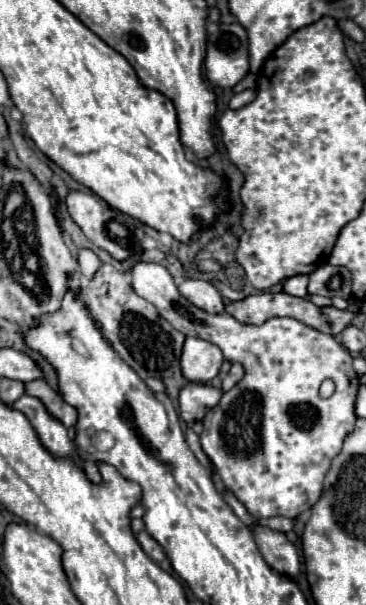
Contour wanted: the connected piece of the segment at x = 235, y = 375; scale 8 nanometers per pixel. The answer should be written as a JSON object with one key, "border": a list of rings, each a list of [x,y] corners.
{"border":[[[235,363],[235,365],[231,365],[231,369],[229,369],[227,377],[223,379],[221,389],[223,389],[223,391],[229,391],[229,389],[231,389],[231,387],[241,379],[241,377],[243,377],[243,367],[241,367],[241,365],[237,365],[237,363]]]}

